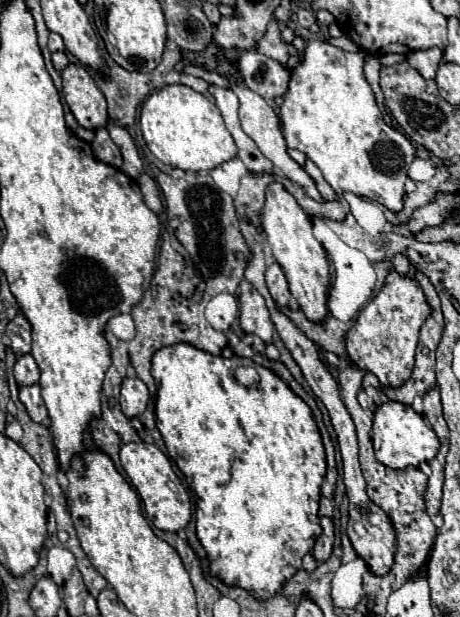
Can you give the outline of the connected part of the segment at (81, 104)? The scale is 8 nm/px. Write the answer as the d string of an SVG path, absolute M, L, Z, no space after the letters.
M69 63L63 71L63 95L81 127L99 129L107 125L107 103L101 89L83 65Z

